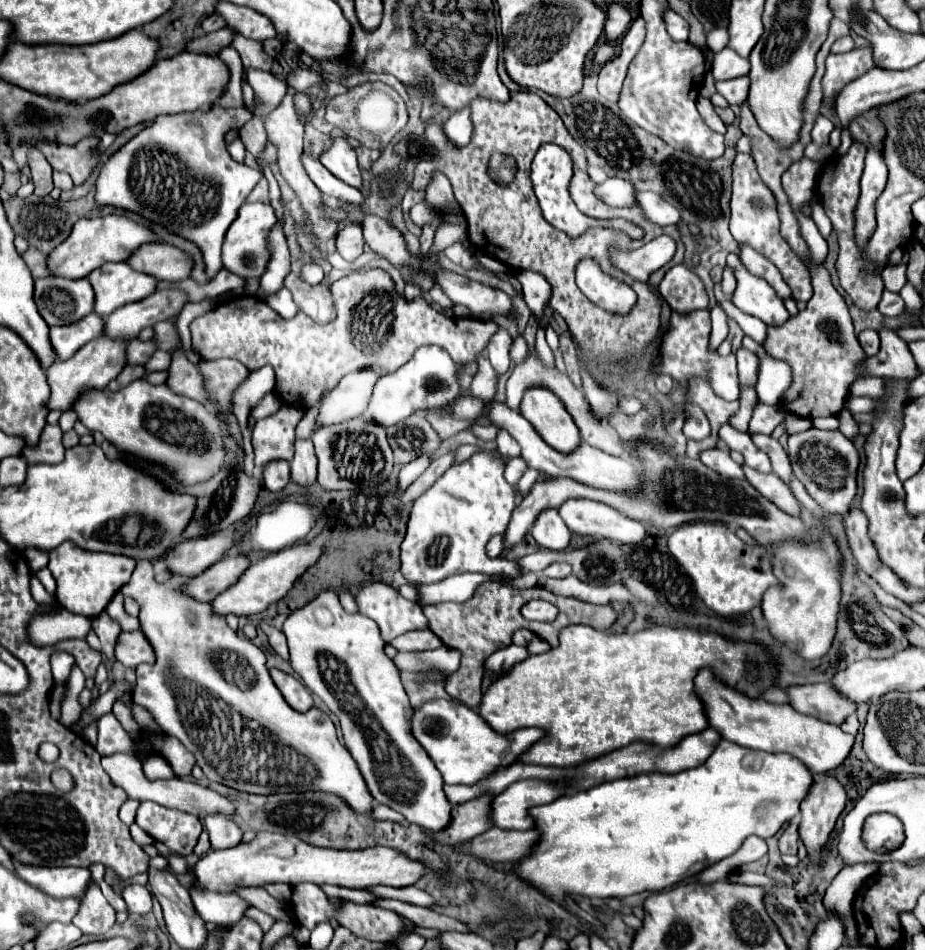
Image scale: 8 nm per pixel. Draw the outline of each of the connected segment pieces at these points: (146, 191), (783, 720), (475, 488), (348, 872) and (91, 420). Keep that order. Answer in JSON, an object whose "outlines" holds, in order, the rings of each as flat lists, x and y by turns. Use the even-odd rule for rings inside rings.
{"outlines":[[[208,109,208,111,196,111,196,113,182,113,182,115,160,115,150,127,142,129,134,139,130,139,120,151,116,151,108,163,102,165,100,177,96,181,96,201,100,205,114,205,124,207,128,211,134,211,194,243,204,253,206,261,206,273,212,279,218,269,222,269,220,263,220,247,224,241,224,233,232,225,238,209,246,201,248,193,254,189,254,185,262,177,262,169,252,169,244,163,238,163,230,157,226,149,224,135,232,129,244,127,246,121,246,109]],[[702,669,696,675,696,693,704,701,710,727,714,727,724,739,748,749,790,753,798,757,814,775,828,773,842,765,854,745,854,737,844,733,838,725,830,725,816,717,796,713,790,705,768,703,764,699,754,701,718,681,710,669]],[[478,451,462,463,454,463,428,491,424,491,412,507,408,519,408,531,402,541,400,573,408,583,428,585,438,583,450,575,476,571,476,573,504,573,520,577,518,563,506,559,490,559,486,555,486,543,492,535,504,535,510,523,510,515,516,507,514,487,504,479,504,469,510,459,488,451]],[[260,831,250,843,238,843,230,849,222,851,210,851,204,855,196,867,194,867,194,879,202,883,204,889,216,891,216,893,232,893,238,887,262,887,266,883,288,883,288,885,298,885,304,881,316,883,316,885,340,885,340,887,350,887,350,889,366,889,372,885,390,885,390,887,408,887,414,885,418,879,426,875,426,865,410,859,406,853,400,853,398,849,392,847,368,847,368,849,358,849,358,851,338,851,338,849,324,849,324,847,314,847,306,845,302,839,296,835,278,835,278,833,266,833]],[[144,379,132,381,128,387,120,391,108,391,108,389,88,389,84,391,74,403,72,411,76,411,80,423,88,427,90,431,100,431,112,445,116,445,122,453,132,453,156,463,166,465,184,485,194,485,200,481,206,481,218,471,218,465,224,461,224,443,220,433,220,421,204,409,194,399,178,397,176,393,170,393,166,385,150,385],[160,407,170,407,196,422,208,437,208,449,204,453,196,451,184,451,182,445,168,443,160,437]]]}

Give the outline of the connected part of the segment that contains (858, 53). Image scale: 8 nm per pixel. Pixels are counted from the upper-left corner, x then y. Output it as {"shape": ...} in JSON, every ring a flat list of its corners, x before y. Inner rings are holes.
{"shape":[[872,48,852,49,842,55,830,55,826,59,826,73,822,79,824,97,830,101,836,97,836,93,842,91,842,87,860,75,875,67,872,60]]}

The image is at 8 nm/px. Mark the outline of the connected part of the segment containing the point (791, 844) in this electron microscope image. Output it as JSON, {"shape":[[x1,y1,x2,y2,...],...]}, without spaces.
{"shape":[[790,823,786,831,780,835,780,851,796,855,796,845,798,845,798,827,796,823]]}

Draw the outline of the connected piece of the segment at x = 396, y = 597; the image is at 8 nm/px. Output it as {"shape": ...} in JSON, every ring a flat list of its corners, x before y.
{"shape":[[370,583,356,591,358,613,370,617,380,627,386,643,412,629,428,629,428,619,418,603,404,599,386,583]]}

